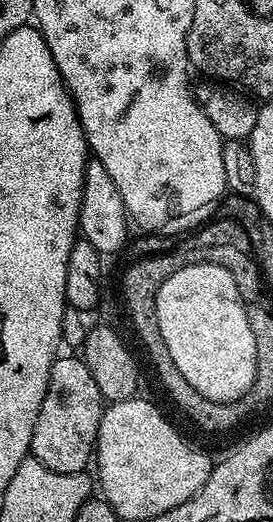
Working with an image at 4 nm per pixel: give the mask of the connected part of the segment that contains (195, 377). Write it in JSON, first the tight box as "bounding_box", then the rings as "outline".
{"bounding_box":[157,263,256,402],"outline":[[[195,263],[191,266],[183,267],[182,270],[176,270],[161,285],[157,293],[157,323],[159,324],[159,332],[163,336],[163,344],[171,356],[175,368],[179,368],[179,372],[183,372],[183,380],[187,384],[191,384],[191,388],[195,388],[195,392],[207,396],[207,400],[211,400],[212,402],[239,402],[242,396],[253,387],[256,372],[255,338],[252,335],[251,327],[248,323],[246,307],[246,304],[242,302],[239,296],[235,281],[231,278],[231,272],[223,266],[217,266],[215,263]]]}

